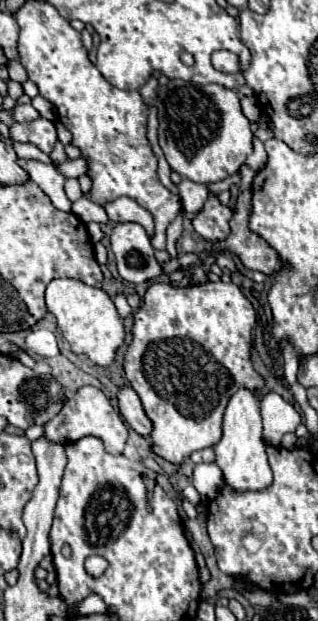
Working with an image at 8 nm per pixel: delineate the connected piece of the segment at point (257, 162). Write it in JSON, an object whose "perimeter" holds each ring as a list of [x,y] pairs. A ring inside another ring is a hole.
{"perimeter":[[[255,137],[255,141],[253,141],[253,145],[255,145],[255,151],[247,157],[247,165],[251,167],[251,169],[255,169],[255,171],[259,171],[259,169],[263,169],[265,167],[265,163],[267,163],[267,151],[265,151],[265,147],[263,147],[263,143]]]}

